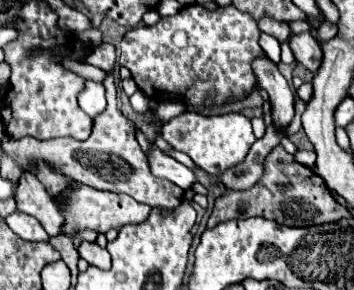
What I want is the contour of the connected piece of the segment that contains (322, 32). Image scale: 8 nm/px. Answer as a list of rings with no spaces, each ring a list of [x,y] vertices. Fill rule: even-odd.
[[[324,21],[322,25],[317,30],[312,30],[311,34],[313,37],[317,38],[321,42],[326,42],[332,39],[337,34],[337,27],[336,25]]]

